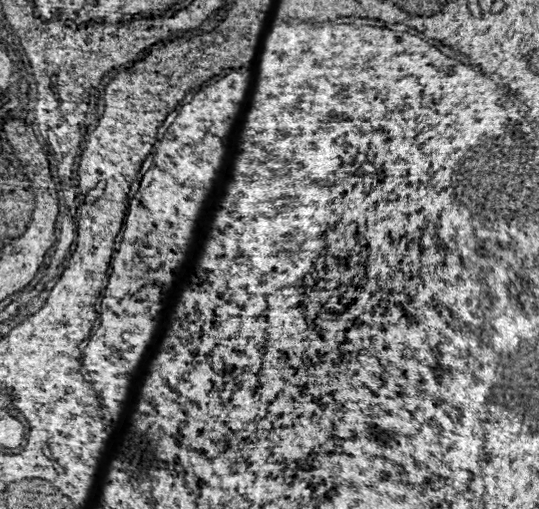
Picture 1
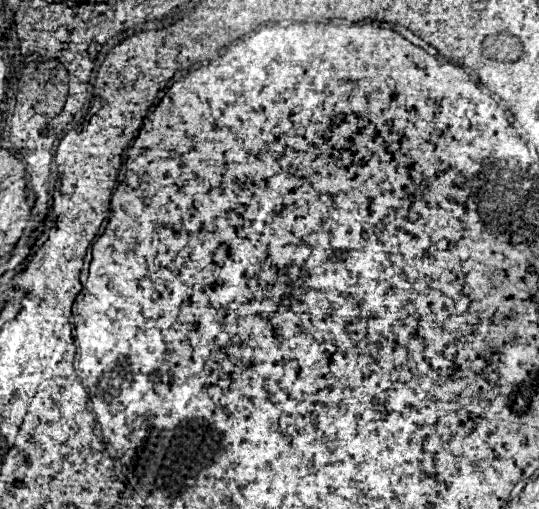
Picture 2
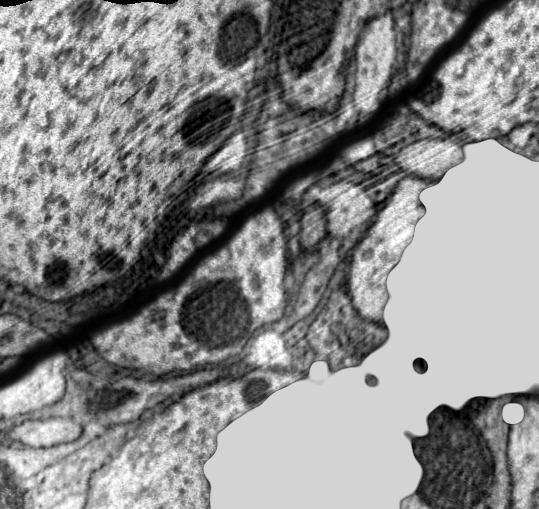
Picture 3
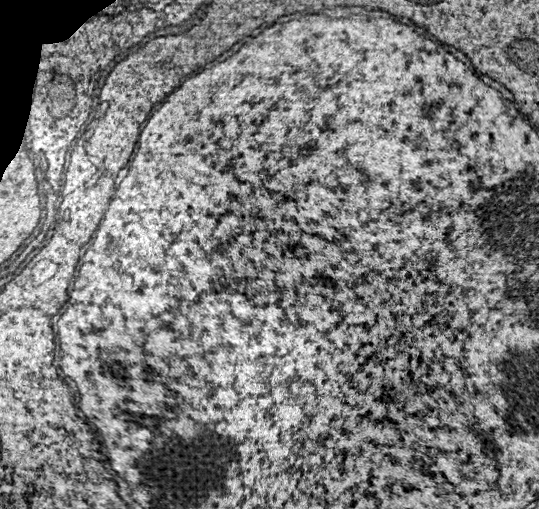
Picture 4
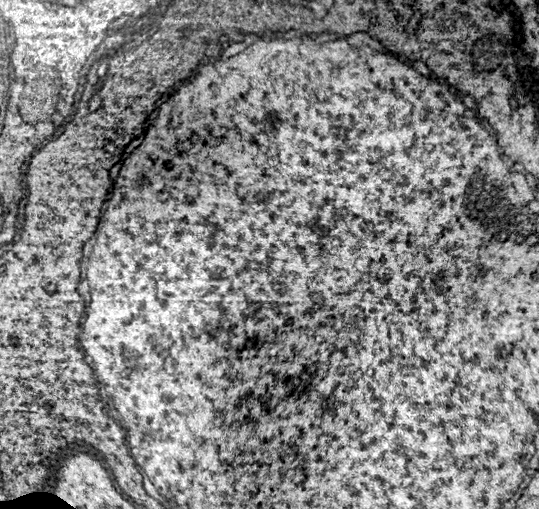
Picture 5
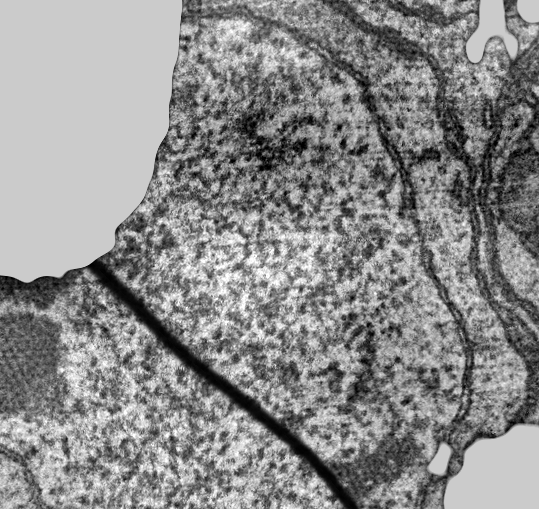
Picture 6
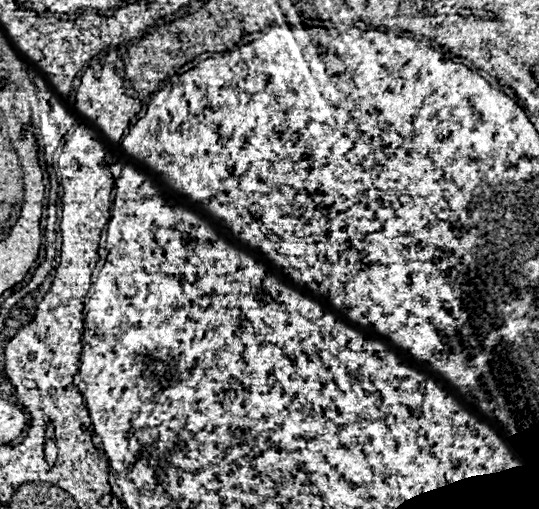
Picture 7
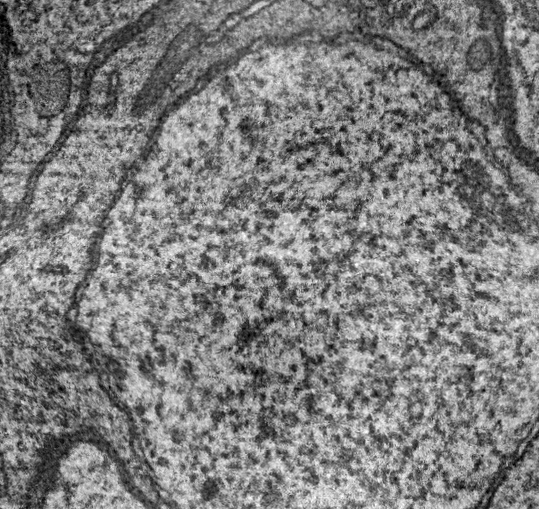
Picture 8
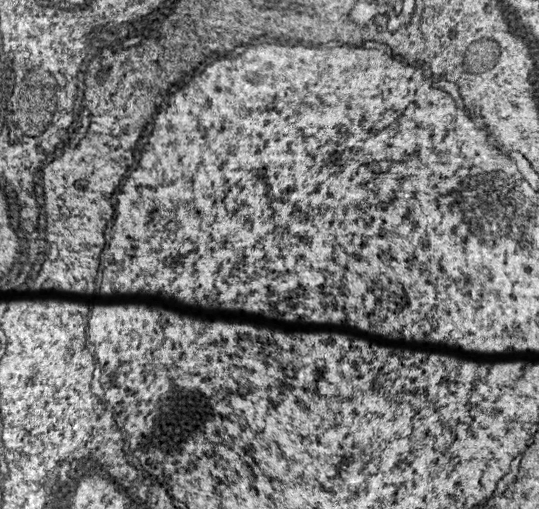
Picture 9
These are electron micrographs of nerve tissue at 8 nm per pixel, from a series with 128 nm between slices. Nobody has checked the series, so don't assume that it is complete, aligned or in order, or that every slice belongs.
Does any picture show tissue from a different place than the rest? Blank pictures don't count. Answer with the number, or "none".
3

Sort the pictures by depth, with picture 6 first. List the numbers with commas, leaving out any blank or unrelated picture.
6, 7, 1, 4, 2, 9, 5, 8

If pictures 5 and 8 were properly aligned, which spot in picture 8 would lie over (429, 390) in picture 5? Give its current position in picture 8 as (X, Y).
(441, 394)

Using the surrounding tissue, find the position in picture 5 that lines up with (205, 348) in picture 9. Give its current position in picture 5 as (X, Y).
(217, 376)

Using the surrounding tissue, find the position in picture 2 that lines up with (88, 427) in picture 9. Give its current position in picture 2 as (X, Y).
(89, 447)

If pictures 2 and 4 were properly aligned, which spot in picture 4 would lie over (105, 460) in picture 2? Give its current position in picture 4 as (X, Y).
(107, 466)

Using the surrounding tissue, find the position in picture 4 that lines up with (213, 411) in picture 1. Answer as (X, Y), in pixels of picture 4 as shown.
(251, 421)

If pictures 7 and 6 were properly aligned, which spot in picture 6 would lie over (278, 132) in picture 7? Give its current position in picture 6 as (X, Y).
(236, 122)

